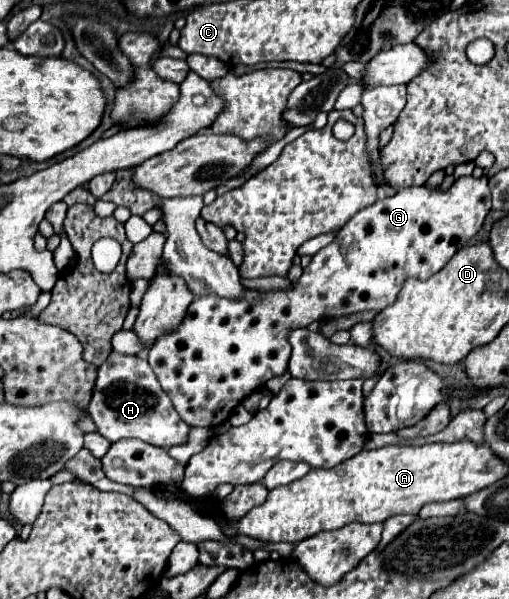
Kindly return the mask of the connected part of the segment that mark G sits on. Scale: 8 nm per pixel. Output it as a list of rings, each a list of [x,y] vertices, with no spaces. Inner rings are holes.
[[[464,176],[464,178],[458,178],[454,180],[454,184],[448,188],[448,190],[440,190],[438,186],[410,186],[410,188],[400,188],[394,196],[384,196],[384,198],[378,198],[372,206],[368,208],[362,208],[360,212],[356,212],[336,234],[336,238],[326,246],[322,248],[318,254],[312,256],[312,262],[304,268],[304,274],[300,276],[298,282],[292,284],[292,290],[290,292],[262,292],[258,294],[256,290],[248,292],[246,300],[240,300],[240,302],[230,302],[226,298],[220,298],[220,296],[202,296],[198,300],[194,300],[190,306],[188,306],[188,312],[186,312],[186,318],[184,322],[178,326],[178,332],[172,332],[168,336],[162,336],[154,342],[154,346],[150,348],[148,352],[148,364],[152,366],[154,374],[158,376],[160,380],[160,386],[162,390],[170,396],[174,408],[178,410],[178,414],[182,416],[182,420],[186,420],[190,426],[206,426],[206,428],[214,428],[222,422],[226,422],[232,414],[232,410],[242,402],[242,398],[246,398],[250,392],[254,392],[256,388],[260,388],[262,384],[266,384],[270,378],[274,376],[280,376],[286,368],[288,368],[288,358],[290,358],[290,344],[288,344],[288,332],[292,328],[298,328],[298,326],[308,326],[310,322],[314,320],[324,320],[324,318],[338,318],[338,316],[346,316],[346,314],[354,314],[354,312],[364,312],[364,310],[384,310],[386,306],[394,304],[394,300],[398,298],[400,290],[402,290],[402,284],[408,280],[408,278],[420,278],[420,280],[426,280],[430,278],[432,274],[436,274],[452,256],[454,252],[458,252],[460,248],[464,248],[464,244],[480,230],[486,214],[490,212],[490,188],[488,188],[488,178],[482,176],[482,178],[472,178],[472,176]]]

